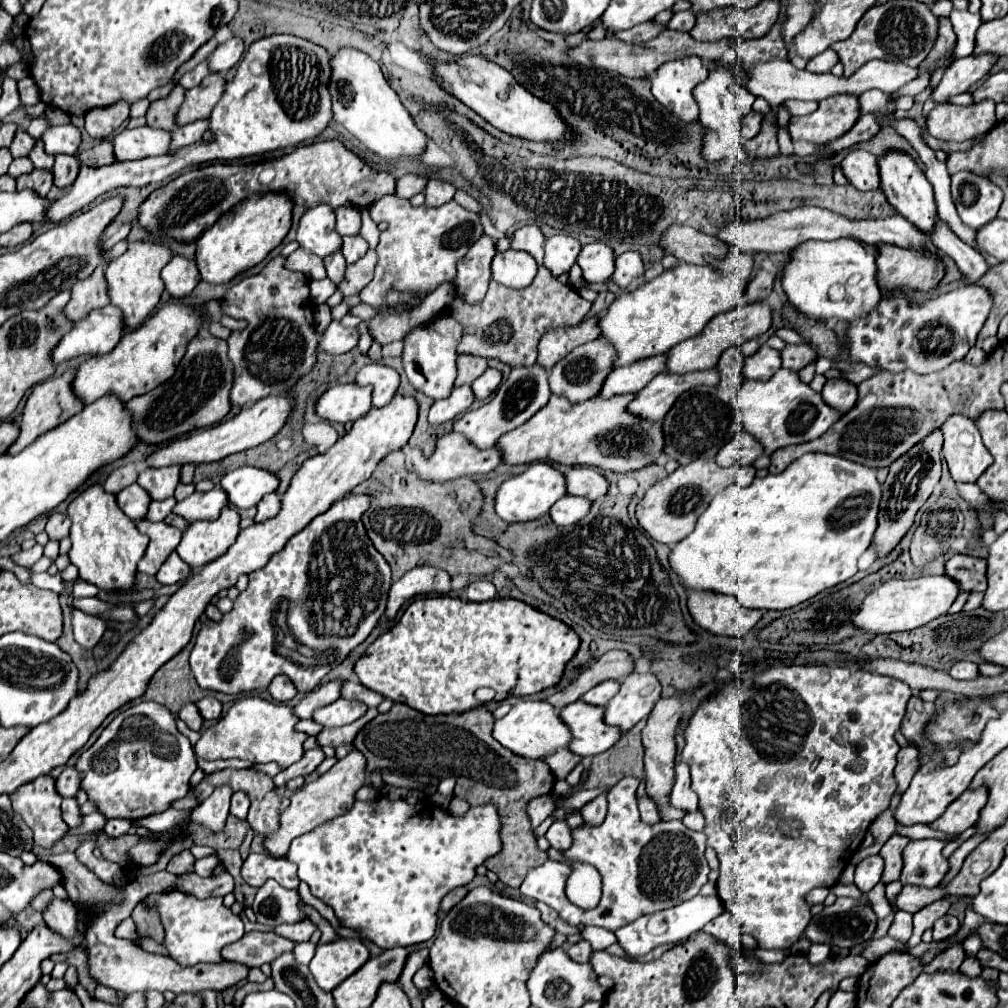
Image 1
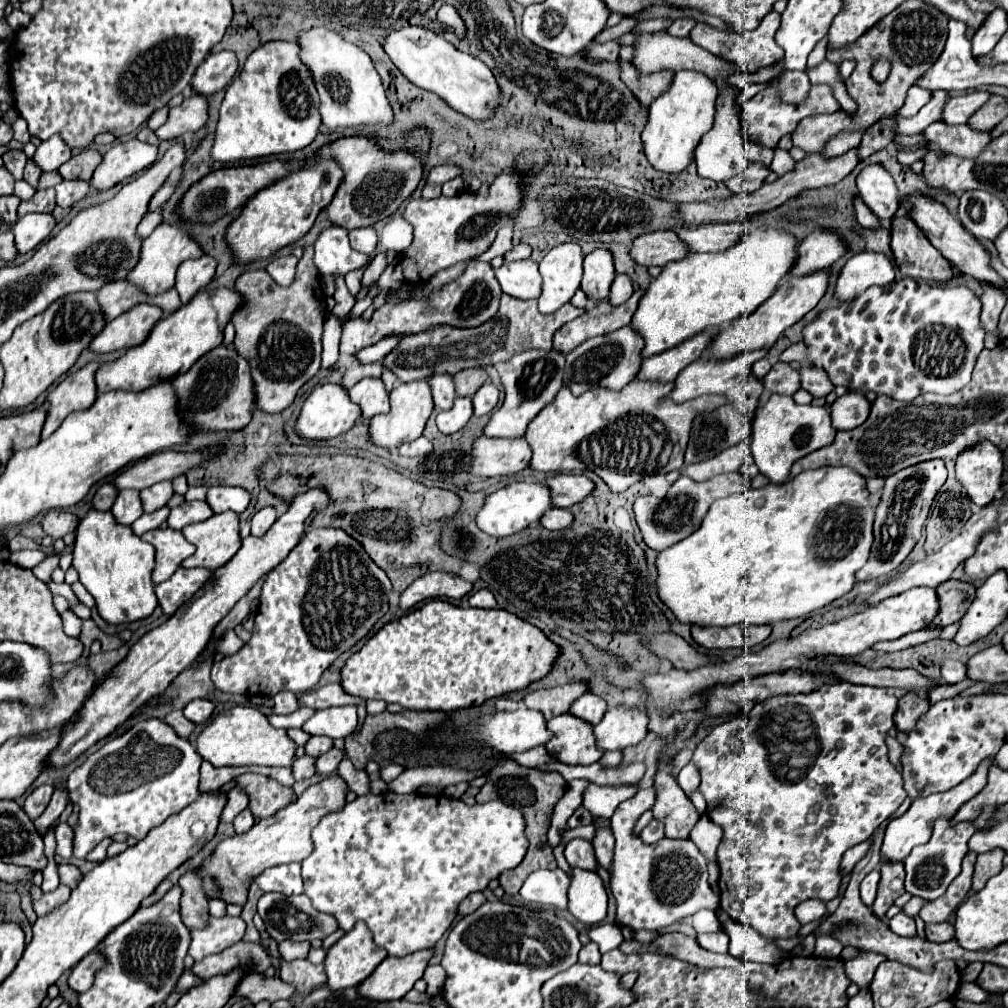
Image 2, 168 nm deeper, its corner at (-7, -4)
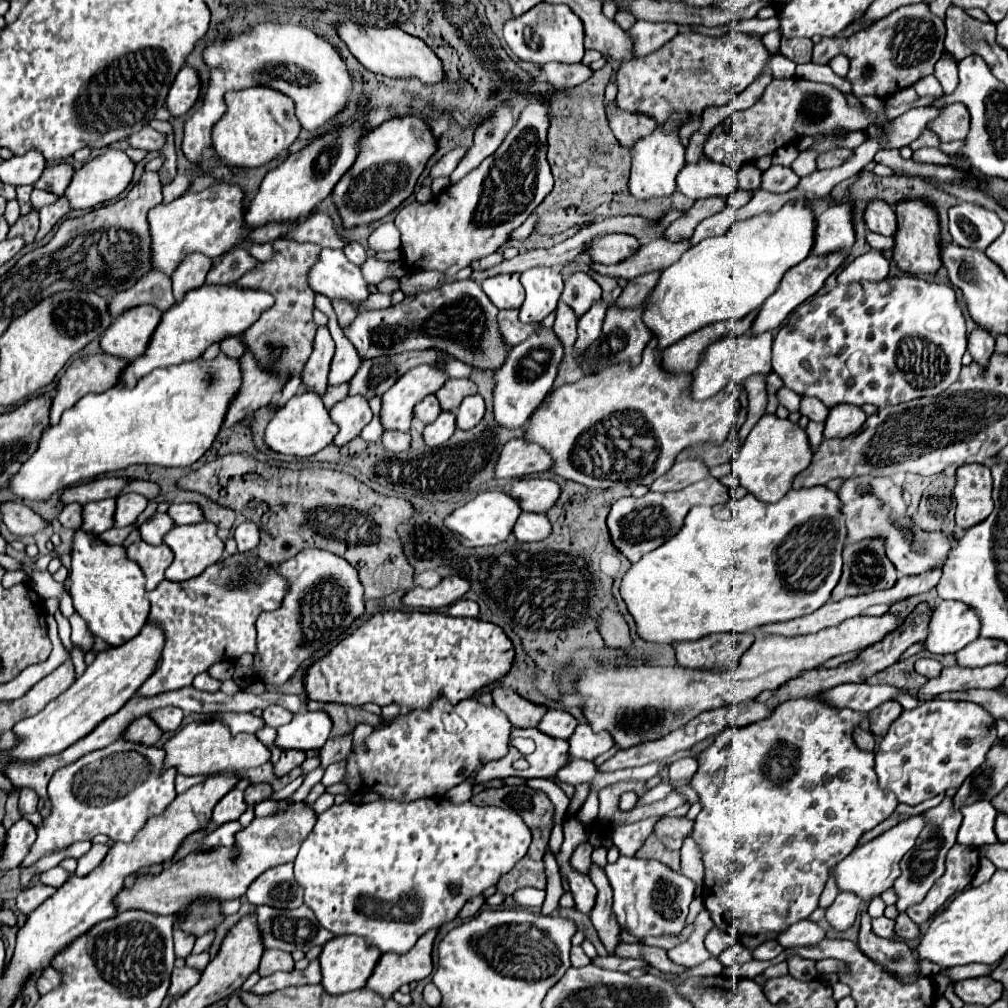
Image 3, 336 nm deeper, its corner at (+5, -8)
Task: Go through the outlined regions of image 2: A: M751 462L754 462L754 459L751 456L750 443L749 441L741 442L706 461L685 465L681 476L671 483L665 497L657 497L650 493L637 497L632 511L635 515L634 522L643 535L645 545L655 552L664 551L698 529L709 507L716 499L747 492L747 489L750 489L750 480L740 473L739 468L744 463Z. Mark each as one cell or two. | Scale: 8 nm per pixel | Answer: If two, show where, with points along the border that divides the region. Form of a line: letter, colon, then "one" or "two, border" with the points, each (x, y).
A: two, border (738, 471), (722, 472), (701, 481), (693, 480), (683, 474), (681, 475)

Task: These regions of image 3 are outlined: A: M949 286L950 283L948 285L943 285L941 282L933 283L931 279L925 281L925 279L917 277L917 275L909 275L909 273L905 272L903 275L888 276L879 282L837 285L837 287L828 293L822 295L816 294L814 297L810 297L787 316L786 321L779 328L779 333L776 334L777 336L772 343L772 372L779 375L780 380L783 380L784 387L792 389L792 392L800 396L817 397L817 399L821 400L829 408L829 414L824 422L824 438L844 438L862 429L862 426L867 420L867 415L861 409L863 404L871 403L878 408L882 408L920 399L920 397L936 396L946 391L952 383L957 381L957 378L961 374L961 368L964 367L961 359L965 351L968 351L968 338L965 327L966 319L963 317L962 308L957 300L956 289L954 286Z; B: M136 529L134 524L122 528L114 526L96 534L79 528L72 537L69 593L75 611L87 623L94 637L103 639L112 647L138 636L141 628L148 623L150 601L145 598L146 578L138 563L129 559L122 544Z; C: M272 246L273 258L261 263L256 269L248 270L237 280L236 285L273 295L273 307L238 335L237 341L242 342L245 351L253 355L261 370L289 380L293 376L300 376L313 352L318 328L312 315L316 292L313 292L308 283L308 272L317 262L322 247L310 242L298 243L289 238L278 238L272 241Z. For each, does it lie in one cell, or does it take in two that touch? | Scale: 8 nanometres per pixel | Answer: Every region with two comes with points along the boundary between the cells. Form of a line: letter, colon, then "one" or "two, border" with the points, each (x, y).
A: two, border (860, 406), (850, 403), (839, 403), (829, 408)
B: two, border (100, 534), (99, 537), (108, 543), (121, 544)
C: one

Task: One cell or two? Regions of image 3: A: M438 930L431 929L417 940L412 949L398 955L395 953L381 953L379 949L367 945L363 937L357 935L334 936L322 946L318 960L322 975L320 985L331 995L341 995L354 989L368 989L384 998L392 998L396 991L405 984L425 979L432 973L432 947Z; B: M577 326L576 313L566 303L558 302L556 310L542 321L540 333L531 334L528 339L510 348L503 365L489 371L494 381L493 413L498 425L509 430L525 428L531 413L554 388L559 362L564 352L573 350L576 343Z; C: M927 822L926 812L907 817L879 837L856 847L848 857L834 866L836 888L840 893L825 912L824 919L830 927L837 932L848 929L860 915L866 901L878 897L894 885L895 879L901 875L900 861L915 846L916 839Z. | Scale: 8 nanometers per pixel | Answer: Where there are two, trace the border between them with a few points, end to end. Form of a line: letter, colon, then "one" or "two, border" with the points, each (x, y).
A: two, border (382, 953), (363, 985), (364, 987)
B: two, border (556, 310), (556, 316), (551, 328), (565, 350)
C: two, border (840, 892), (850, 891), (864, 902)

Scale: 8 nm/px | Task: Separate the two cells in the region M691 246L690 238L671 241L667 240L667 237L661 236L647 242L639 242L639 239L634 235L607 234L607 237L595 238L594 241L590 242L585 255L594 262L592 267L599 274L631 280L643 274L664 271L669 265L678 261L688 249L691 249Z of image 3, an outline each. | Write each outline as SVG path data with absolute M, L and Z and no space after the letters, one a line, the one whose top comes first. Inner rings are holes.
M619 233L607 234L607 237L595 238L589 243L585 255L594 263L602 265L617 265L620 261L626 261L635 254L642 242L634 235Z
M661 236L642 242L635 254L626 261L620 261L617 265L594 263L592 267L603 276L631 280L643 274L664 271L669 265L678 261L688 249L691 249L691 246L690 238L671 241Z

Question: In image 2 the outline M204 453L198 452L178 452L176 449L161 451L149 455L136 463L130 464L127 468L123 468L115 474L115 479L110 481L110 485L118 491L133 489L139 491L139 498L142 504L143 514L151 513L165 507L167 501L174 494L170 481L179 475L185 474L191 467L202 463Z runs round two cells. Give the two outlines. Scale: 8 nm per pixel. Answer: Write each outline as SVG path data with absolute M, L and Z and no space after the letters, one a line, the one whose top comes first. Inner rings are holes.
M176 449L161 451L130 464L115 474L110 485L118 491L142 491L160 481L171 481L185 474L191 467L202 463L204 453L178 452Z
M168 480L160 481L160 483L155 483L151 487L142 489L139 493L139 498L142 504L143 514L156 511L160 507L165 507L173 494L172 484Z

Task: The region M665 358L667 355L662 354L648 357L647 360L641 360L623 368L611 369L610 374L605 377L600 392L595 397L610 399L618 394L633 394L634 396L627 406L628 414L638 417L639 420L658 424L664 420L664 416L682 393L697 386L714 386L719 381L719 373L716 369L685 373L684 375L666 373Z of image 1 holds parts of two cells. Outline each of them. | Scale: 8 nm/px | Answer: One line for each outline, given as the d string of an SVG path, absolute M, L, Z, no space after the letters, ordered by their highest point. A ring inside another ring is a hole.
M666 354L648 357L647 360L613 368L605 377L600 392L595 397L610 399L618 394L635 394L652 382L659 373L665 372Z
M716 369L684 375L659 373L644 389L634 394L627 406L628 414L658 424L682 393L697 386L714 386L717 381L719 373Z

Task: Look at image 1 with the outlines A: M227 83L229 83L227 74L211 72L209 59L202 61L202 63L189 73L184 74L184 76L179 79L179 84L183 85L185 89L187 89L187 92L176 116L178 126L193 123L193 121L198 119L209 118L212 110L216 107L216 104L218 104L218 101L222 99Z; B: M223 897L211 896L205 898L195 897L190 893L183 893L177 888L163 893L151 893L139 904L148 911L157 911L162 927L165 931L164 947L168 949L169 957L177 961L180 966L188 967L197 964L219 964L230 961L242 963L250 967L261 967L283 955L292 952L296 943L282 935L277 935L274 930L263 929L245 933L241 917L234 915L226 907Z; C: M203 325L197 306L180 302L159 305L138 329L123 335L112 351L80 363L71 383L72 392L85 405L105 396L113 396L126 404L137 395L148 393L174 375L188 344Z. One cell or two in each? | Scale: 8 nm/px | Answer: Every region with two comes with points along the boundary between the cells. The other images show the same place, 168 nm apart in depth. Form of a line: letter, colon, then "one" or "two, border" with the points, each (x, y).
A: two, border (210, 72), (196, 86), (187, 90)
B: two, border (245, 934), (238, 940), (231, 942), (222, 951), (225, 959)
C: one

